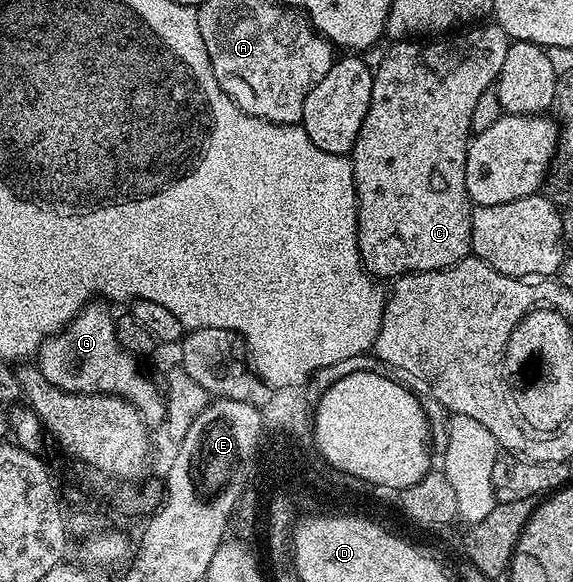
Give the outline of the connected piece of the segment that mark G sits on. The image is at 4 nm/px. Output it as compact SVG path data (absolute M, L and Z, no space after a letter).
M91 300L83 306L82 311L74 317L67 326L63 327L62 330L58 331L57 334L52 338L47 338L45 342L42 343L41 348L38 350L36 355L36 365L39 370L41 370L43 376L46 378L46 381L50 382L56 388L61 390L67 390L68 392L76 392L77 394L118 394L124 400L128 400L134 407L136 407L142 414L143 418L146 419L147 423L155 424L154 422L161 423L166 416L166 400L163 394L163 391L160 389L158 391L158 386L150 378L145 378L144 375L138 371L138 362L139 359L135 355L129 354L125 348L120 344L120 340L116 340L116 328L114 327L116 318L112 313L110 315L111 307L109 305L103 304L98 300Z

